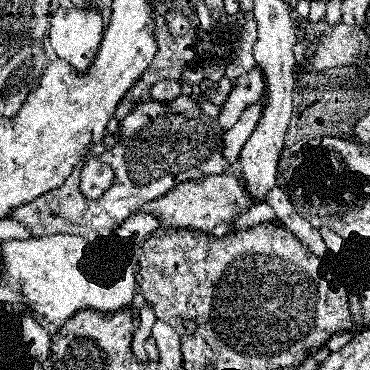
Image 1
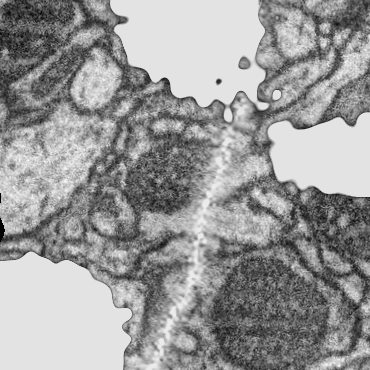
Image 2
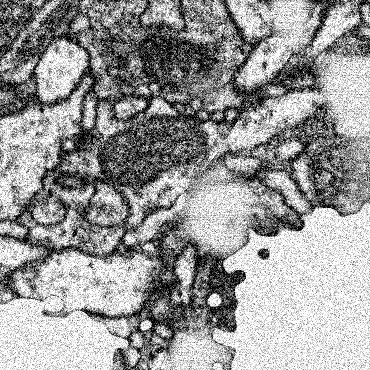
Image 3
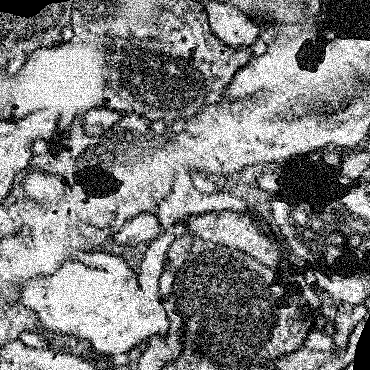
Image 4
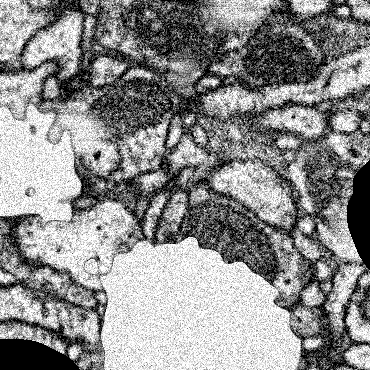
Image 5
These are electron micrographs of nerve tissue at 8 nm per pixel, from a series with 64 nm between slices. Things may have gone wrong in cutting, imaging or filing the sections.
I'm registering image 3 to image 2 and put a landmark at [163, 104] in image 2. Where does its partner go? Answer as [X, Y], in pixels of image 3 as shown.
[130, 81]

